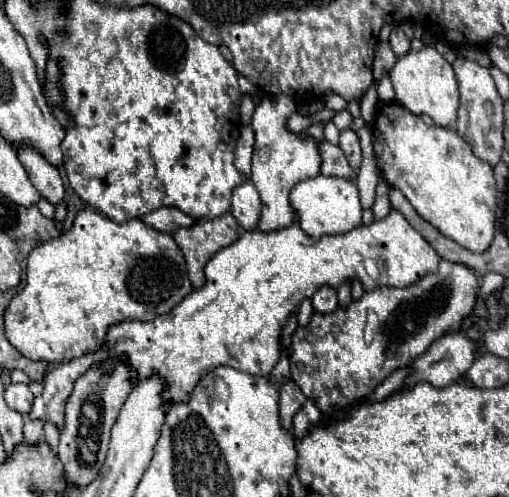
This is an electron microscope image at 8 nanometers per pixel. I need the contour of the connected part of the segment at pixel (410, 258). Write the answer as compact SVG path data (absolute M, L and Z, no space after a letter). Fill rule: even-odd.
M392 210L384 220L374 220L370 226L358 226L346 234L340 236L322 236L318 242L306 236L296 224L286 226L276 232L260 232L252 230L242 234L234 244L222 248L216 252L210 262L204 268L206 284L192 290L180 306L170 310L164 316L156 316L150 322L142 320L128 320L110 326L106 334L104 346L100 346L94 352L88 352L80 358L72 358L70 362L64 362L60 366L54 366L46 372L44 390L40 396L34 398L32 410L28 418L50 422L58 430L64 428L64 406L72 394L74 382L78 376L86 374L92 366L104 364L104 360L126 360L126 366L132 368L138 376L132 380L136 386L148 374L160 374L164 378L164 402L168 404L180 404L188 402L194 386L198 380L212 372L216 366L232 366L234 370L256 374L256 376L268 376L270 370L280 360L280 332L286 324L290 312L294 312L304 298L310 298L322 284L328 284L332 288L338 288L342 282L358 278L366 290L372 290L376 286L396 286L404 288L420 280L428 272L438 270L438 254L436 250L408 224L408 220Z

